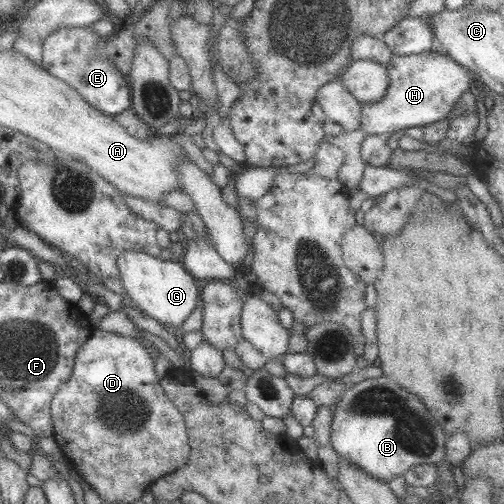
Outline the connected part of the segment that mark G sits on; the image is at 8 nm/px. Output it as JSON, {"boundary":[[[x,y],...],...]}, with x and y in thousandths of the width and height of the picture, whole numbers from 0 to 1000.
{"boundary":[[[246,498],[232,514],[236,552],[262,605],[274,607],[286,625],[321,641],[337,655],[361,641],[397,605],[397,571],[389,550],[369,536],[359,516],[321,516],[286,500]]]}

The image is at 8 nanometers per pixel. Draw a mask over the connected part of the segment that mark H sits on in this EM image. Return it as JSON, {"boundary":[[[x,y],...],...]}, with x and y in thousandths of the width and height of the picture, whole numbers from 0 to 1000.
{"boundary":[[[857,99],[806,111],[780,107],[764,129],[774,151],[766,188],[742,206],[718,206],[712,256],[734,268],[784,264],[817,250],[841,252],[843,246],[885,236],[899,222],[897,214],[913,190],[931,185],[937,165],[933,141],[921,129],[909,127],[889,109]]]}

